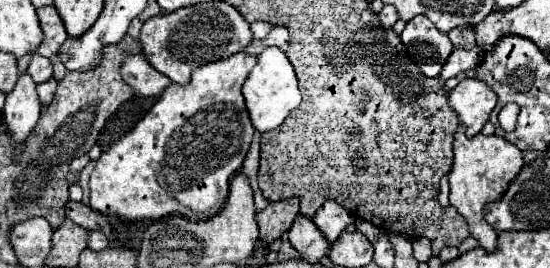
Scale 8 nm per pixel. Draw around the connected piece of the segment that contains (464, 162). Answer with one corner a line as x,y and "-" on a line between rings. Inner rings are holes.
460,125
454,133
454,163
450,169
450,203
460,211
460,215
470,225
470,235
480,241
486,251
496,247
498,233
484,221
482,207
490,201
496,201
506,191
508,183
518,175
520,167
524,165
522,151
516,149
512,143
504,141
498,135
464,135
464,125

